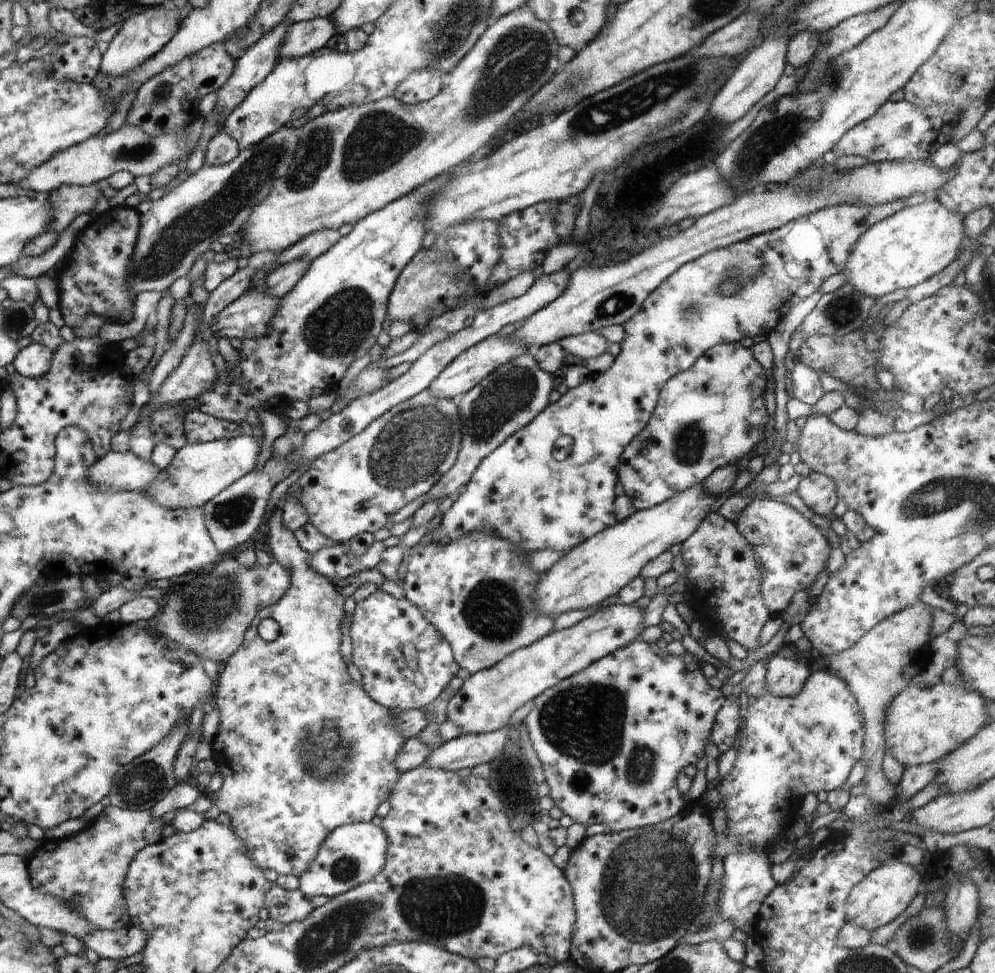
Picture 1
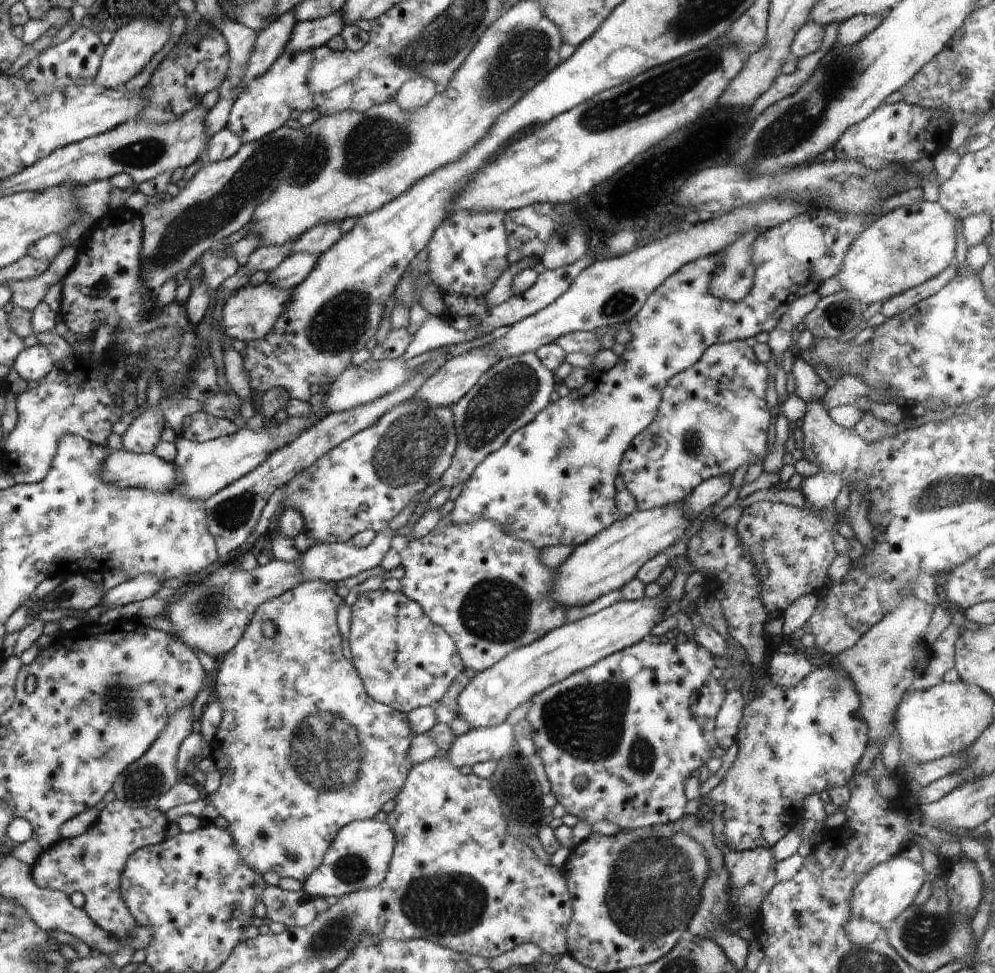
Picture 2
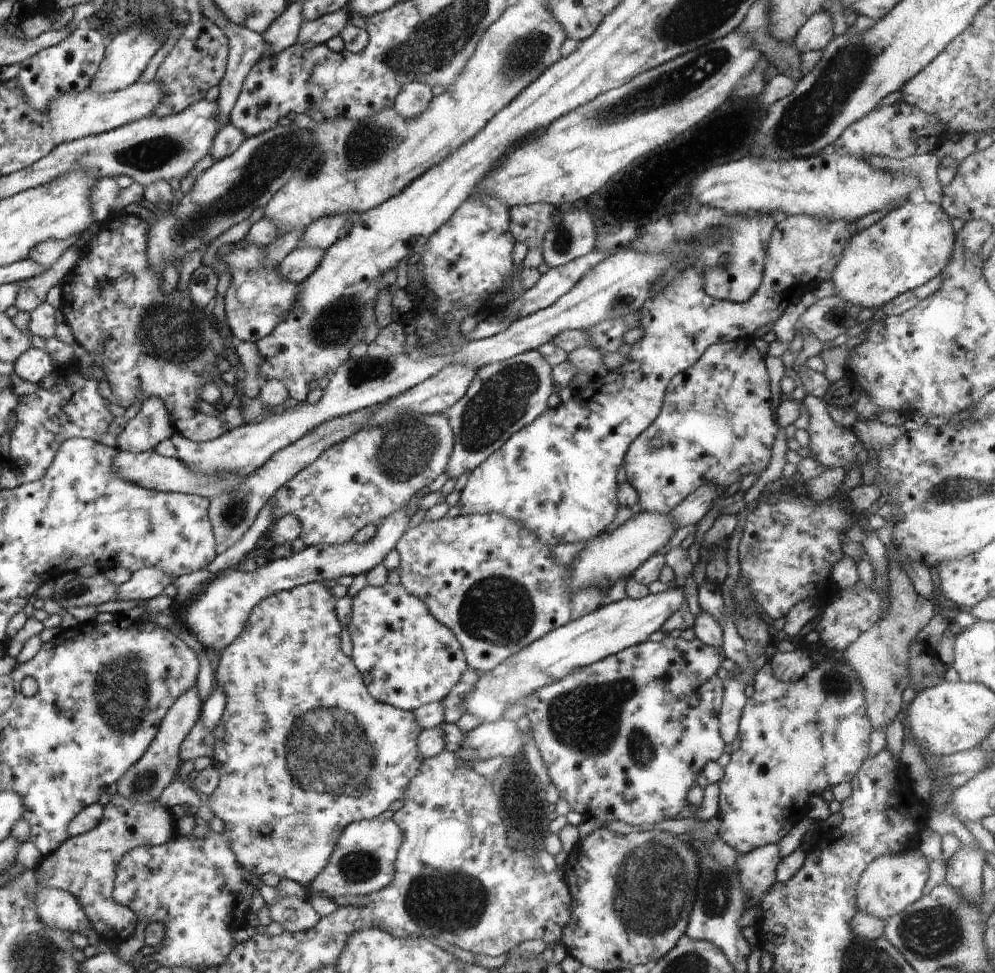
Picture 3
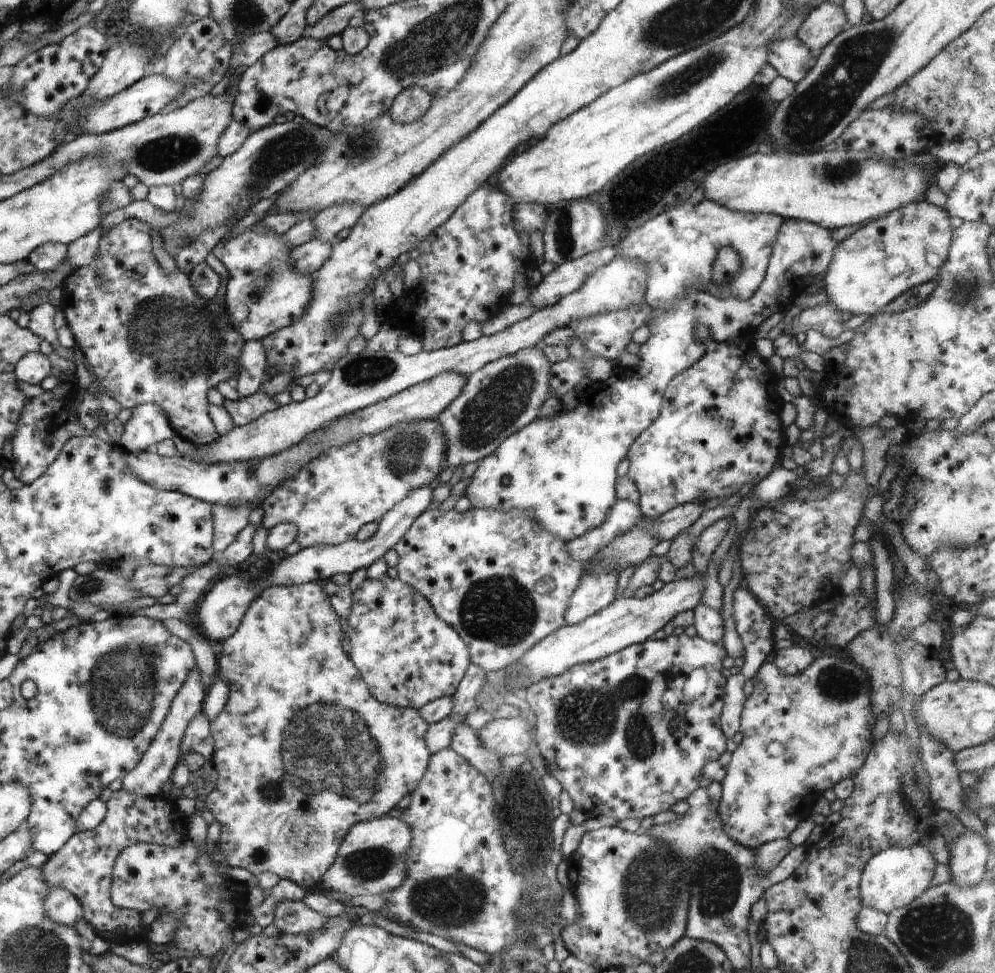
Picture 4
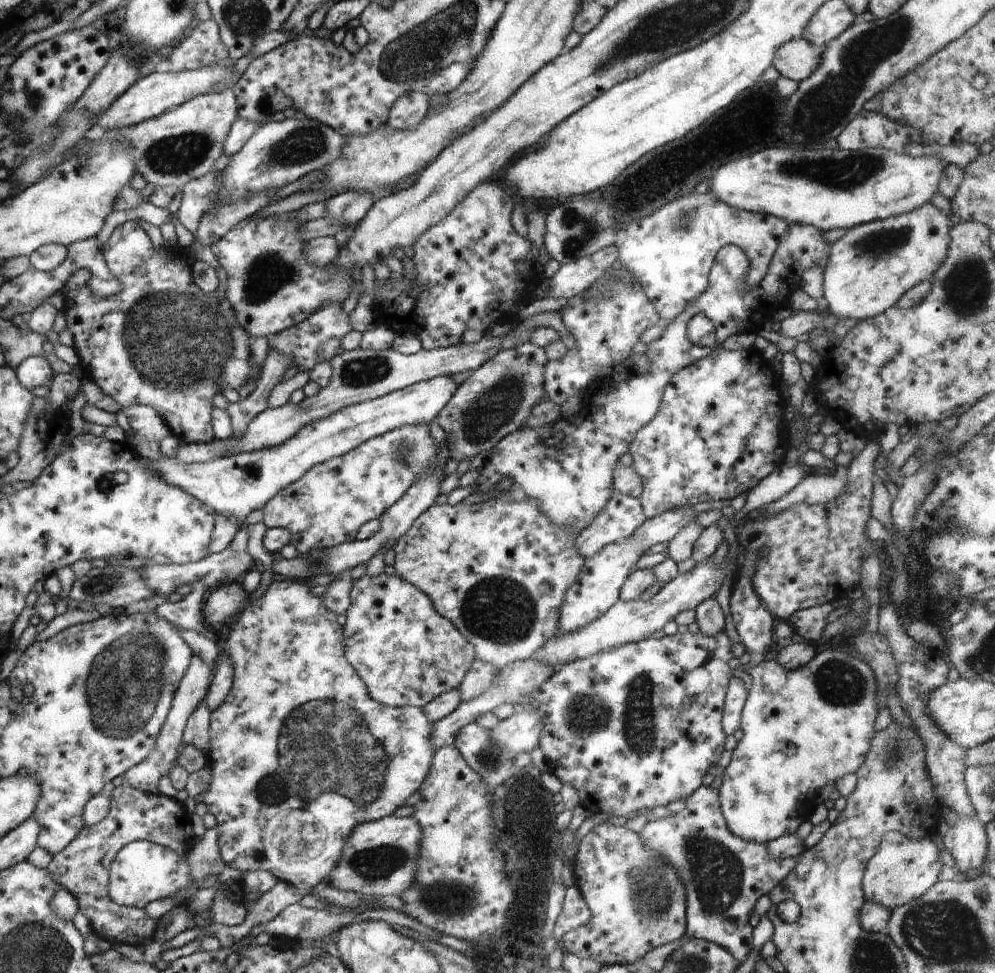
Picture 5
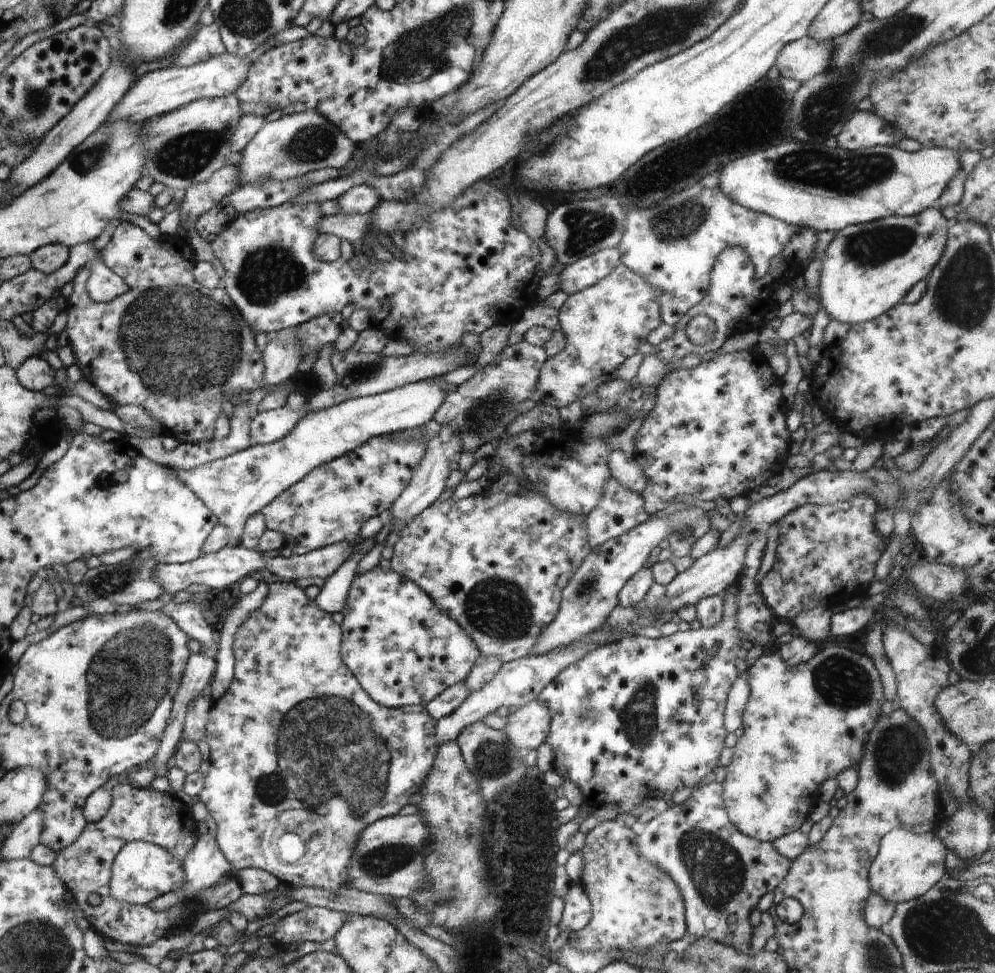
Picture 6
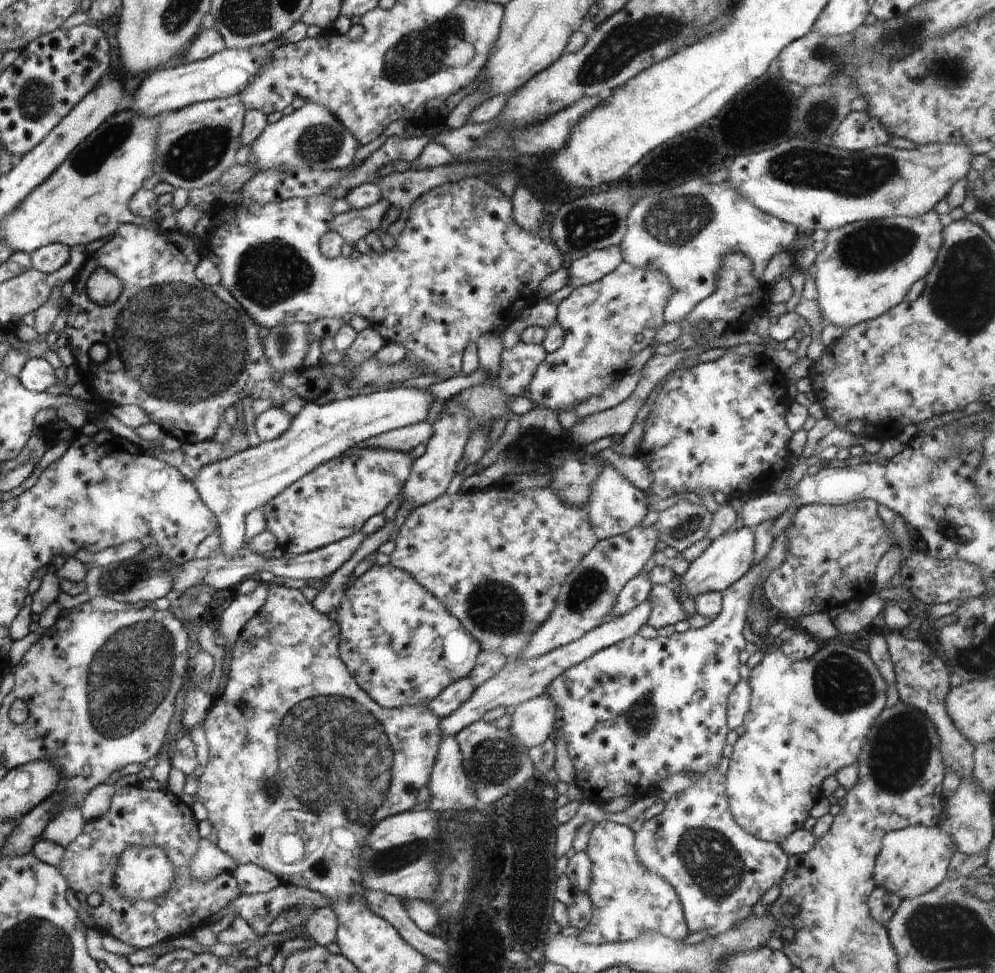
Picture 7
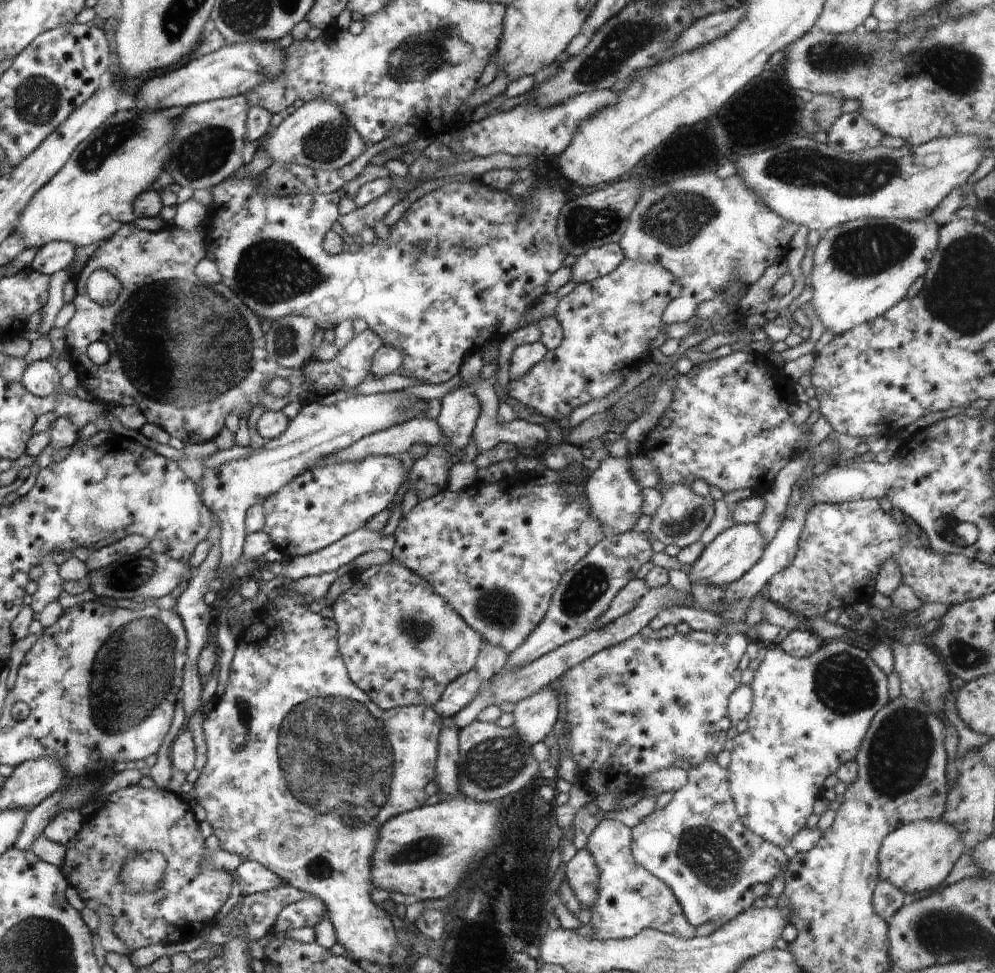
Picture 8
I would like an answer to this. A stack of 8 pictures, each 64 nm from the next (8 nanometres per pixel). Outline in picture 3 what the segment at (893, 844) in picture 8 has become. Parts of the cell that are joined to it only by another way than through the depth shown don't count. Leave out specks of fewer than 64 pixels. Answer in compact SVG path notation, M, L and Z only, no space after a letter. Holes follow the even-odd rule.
M911 851L898 854L884 854L872 860L862 873L856 888L858 912L850 920L850 928L860 938L876 940L884 934L885 923L906 906L922 896L928 880L928 862L923 856L914 856Z

